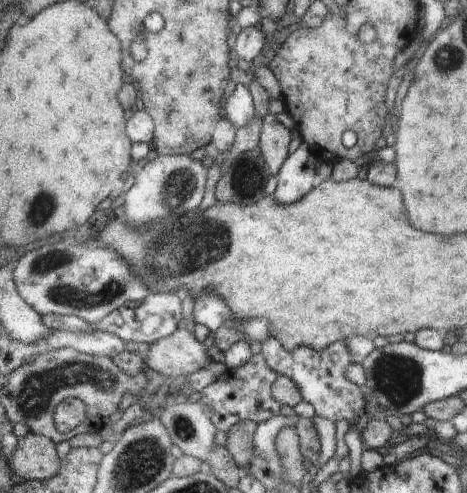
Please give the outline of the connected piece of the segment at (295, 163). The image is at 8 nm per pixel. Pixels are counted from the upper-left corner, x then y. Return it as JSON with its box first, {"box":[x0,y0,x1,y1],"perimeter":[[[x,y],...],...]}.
{"box":[273,142,318,204],"perimeter":[[[302,142],[296,152],[292,152],[276,174],[278,186],[273,193],[280,204],[292,204],[306,196],[318,181],[316,174],[318,162]]]}

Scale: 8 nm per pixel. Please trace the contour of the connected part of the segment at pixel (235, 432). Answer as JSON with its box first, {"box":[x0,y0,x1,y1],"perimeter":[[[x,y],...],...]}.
{"box":[226,421,257,473],"perimeter":[[[240,421],[228,433],[228,445],[226,447],[234,456],[236,467],[243,470],[244,473],[256,454],[253,437],[257,426],[254,421]]]}

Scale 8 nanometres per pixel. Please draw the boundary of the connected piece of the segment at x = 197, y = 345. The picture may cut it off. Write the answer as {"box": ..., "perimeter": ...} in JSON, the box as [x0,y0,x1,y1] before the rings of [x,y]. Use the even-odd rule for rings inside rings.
{"box":[146,327,213,378],"perimeter":[[[182,327],[176,334],[151,345],[146,362],[156,372],[176,378],[194,374],[210,366],[213,360],[208,348],[190,330]]]}

